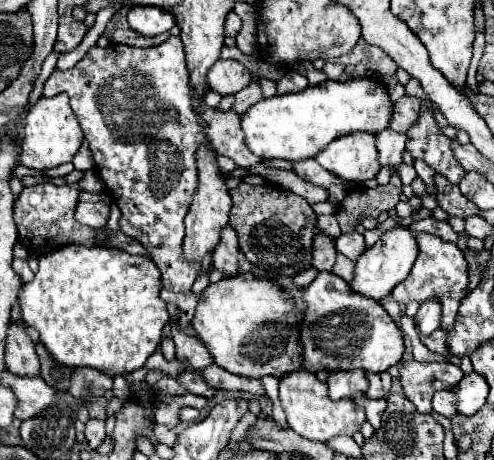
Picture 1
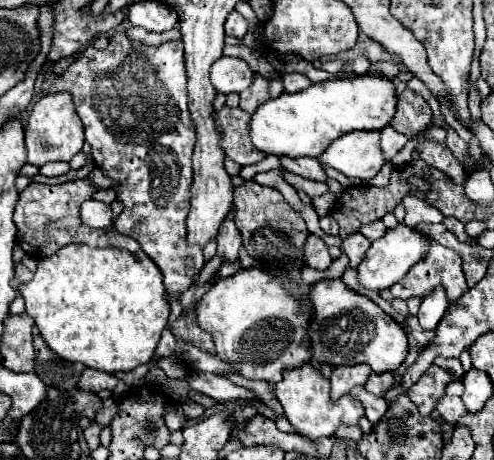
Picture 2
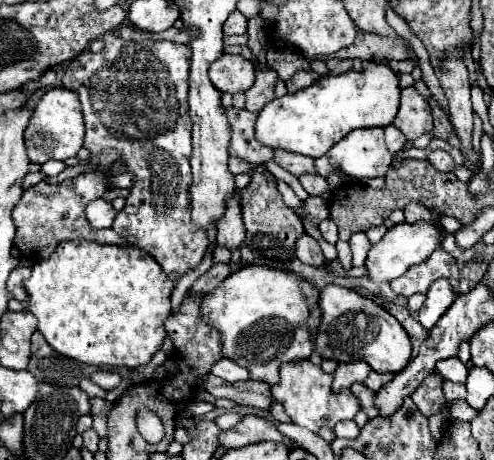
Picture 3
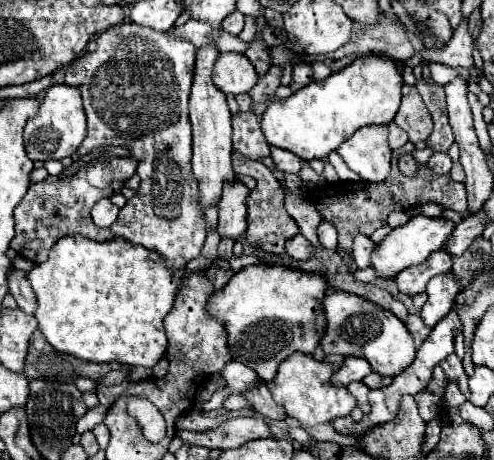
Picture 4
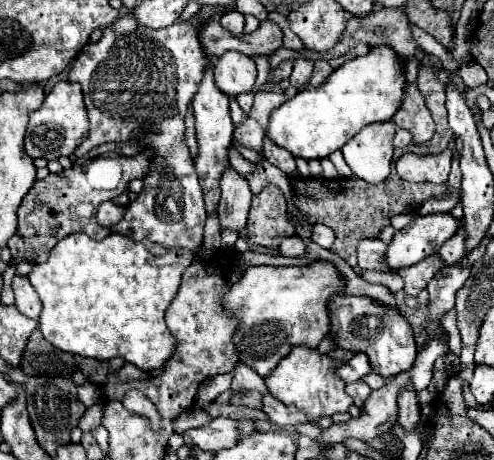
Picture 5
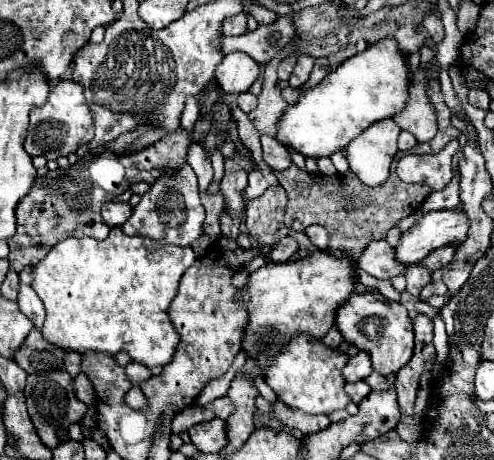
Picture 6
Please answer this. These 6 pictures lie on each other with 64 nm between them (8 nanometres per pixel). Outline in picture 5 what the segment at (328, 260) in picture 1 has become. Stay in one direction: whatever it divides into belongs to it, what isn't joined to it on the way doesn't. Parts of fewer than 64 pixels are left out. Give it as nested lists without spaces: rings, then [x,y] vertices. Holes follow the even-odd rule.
[[[300,236],[284,238],[278,252],[280,252],[282,256],[296,256],[296,258],[300,258],[300,256],[304,256],[304,252],[306,252],[306,242],[304,242],[304,238],[300,238]]]

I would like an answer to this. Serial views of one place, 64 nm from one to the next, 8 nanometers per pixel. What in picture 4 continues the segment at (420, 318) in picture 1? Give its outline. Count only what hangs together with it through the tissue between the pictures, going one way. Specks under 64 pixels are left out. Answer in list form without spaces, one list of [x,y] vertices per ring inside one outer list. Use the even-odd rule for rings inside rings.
[[[454,274],[448,276],[434,276],[428,282],[426,288],[428,302],[422,306],[420,316],[428,328],[432,328],[438,320],[442,320],[448,314],[448,308],[452,308],[456,294],[458,294],[458,284],[454,280]]]

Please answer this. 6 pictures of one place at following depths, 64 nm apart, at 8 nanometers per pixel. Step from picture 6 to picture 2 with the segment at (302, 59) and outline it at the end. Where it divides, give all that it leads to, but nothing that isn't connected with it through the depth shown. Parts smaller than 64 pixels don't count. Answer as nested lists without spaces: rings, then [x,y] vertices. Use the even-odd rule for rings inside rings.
[[[294,72],[294,74],[284,74],[282,84],[284,84],[284,92],[300,92],[300,90],[308,88],[312,82],[304,74]]]

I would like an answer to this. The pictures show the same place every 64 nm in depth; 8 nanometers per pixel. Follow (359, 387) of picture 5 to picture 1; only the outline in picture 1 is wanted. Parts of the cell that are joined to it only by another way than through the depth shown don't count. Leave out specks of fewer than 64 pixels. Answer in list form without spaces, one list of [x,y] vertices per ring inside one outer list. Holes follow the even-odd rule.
[[[356,396],[354,400],[356,400],[356,404],[360,408],[364,408],[364,412],[368,416],[368,422],[372,424],[372,428],[378,430],[382,414],[384,414],[384,408],[386,408],[386,400],[368,400],[366,396]]]

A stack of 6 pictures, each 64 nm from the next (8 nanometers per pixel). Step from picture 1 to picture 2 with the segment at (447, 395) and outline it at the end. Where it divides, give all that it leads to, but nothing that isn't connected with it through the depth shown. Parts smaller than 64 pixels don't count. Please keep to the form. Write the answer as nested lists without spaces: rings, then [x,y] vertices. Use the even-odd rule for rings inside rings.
[[[444,394],[444,396],[438,400],[436,410],[440,412],[440,416],[442,416],[444,420],[448,420],[448,422],[452,422],[452,424],[458,422],[458,418],[466,414],[462,400],[460,400],[458,396],[448,396],[448,394]]]

